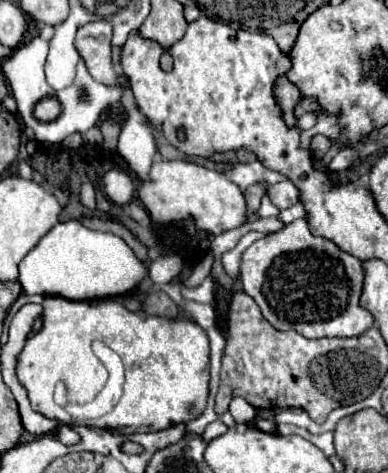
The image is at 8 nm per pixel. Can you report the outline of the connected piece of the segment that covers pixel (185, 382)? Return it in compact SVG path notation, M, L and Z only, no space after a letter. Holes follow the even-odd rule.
M45 297L43 301L43 327L37 331L23 347L17 363L17 377L23 383L23 387L29 393L31 407L45 417L61 419L67 425L91 425L109 429L121 435L131 433L149 433L149 431L161 431L177 423L187 423L201 415L207 403L209 393L209 339L207 333L193 323L191 319L165 319L165 317L153 317L143 311L131 313L125 309L121 300L108 297L99 301L69 301L65 297ZM107 349L113 351L117 357L123 359L125 365L125 387L123 397L113 407L111 413L99 417L99 419L75 419L71 415L57 415L55 407L55 385L57 381L65 381L67 385L67 399L71 403L87 403L91 401L101 387L107 381L107 369L99 361L101 357L107 357Z

